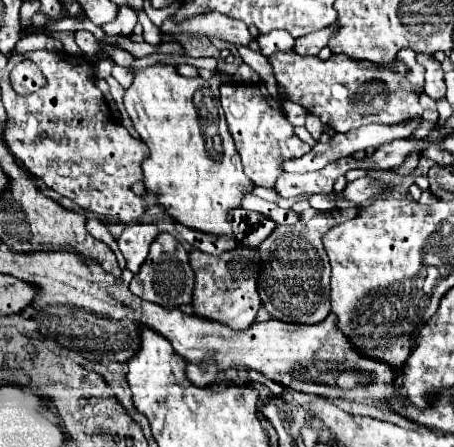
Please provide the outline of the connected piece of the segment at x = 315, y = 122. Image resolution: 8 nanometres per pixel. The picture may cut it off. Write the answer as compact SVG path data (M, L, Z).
M312 113L307 114L305 127L315 140L319 140L322 132L324 131L324 124Z

